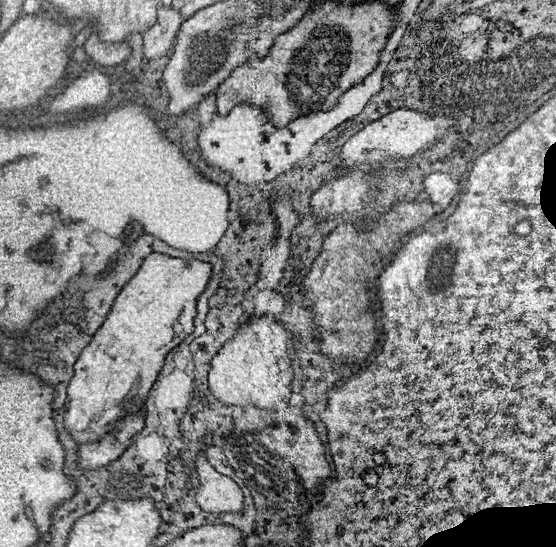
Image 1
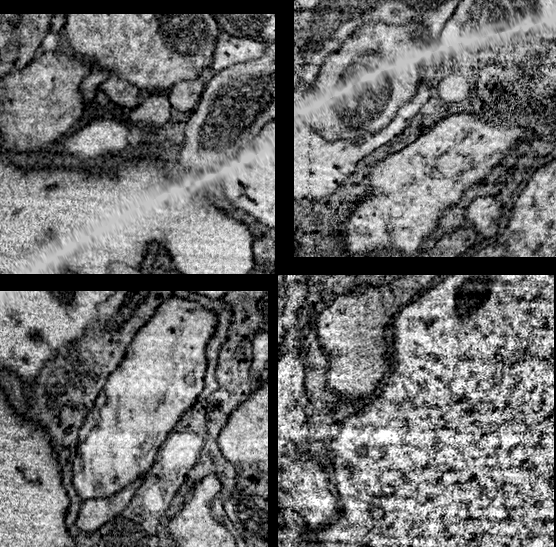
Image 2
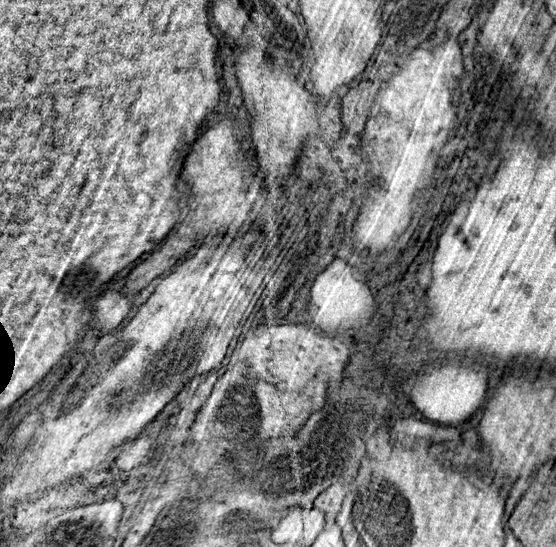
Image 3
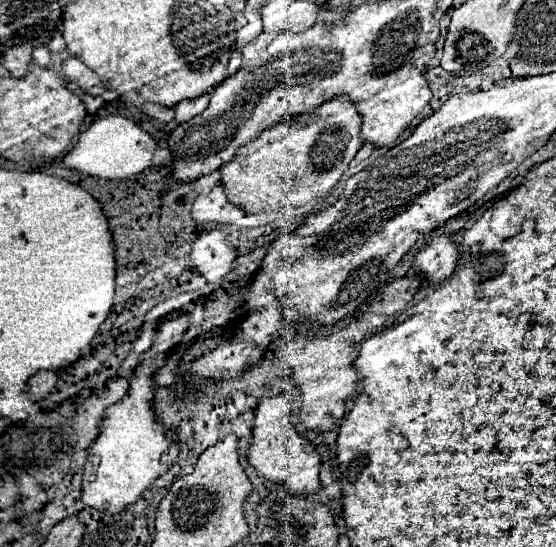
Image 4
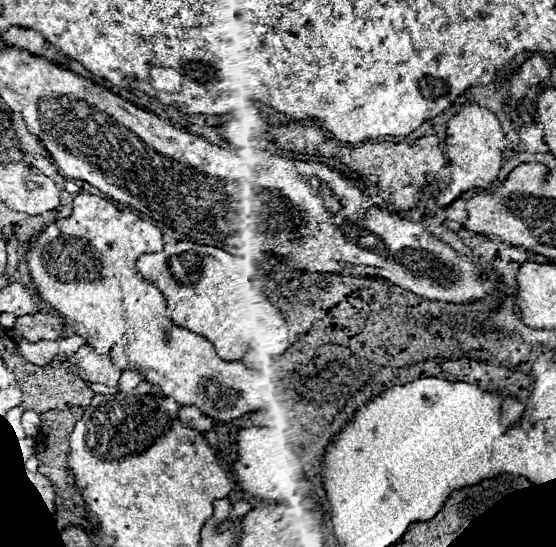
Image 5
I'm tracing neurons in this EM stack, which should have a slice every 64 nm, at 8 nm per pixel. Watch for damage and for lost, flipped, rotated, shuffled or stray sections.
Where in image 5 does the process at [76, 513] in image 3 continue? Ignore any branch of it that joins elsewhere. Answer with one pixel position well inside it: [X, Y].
[21, 186]

